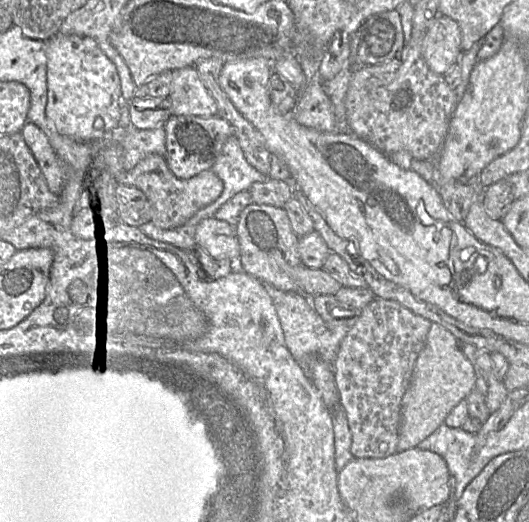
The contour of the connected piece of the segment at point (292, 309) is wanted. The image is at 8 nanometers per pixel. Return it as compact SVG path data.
M268 283L264 288L276 309L284 333L287 348L300 364L305 375L308 373L308 358L317 356L333 365L344 337L350 327L350 318L334 318L326 322L317 313L308 296L301 292L281 291Z

